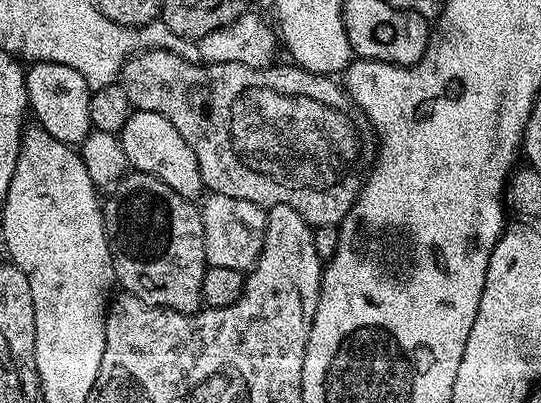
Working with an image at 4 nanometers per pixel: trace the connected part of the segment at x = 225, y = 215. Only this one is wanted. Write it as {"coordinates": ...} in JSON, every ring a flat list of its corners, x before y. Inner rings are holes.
{"coordinates":[[209,194,207,198,203,200,200,207,200,216,208,266,238,269,245,273,251,271,257,257,260,256,260,250,264,247,264,234,268,220,265,208,257,203,242,201,238,197]]}

